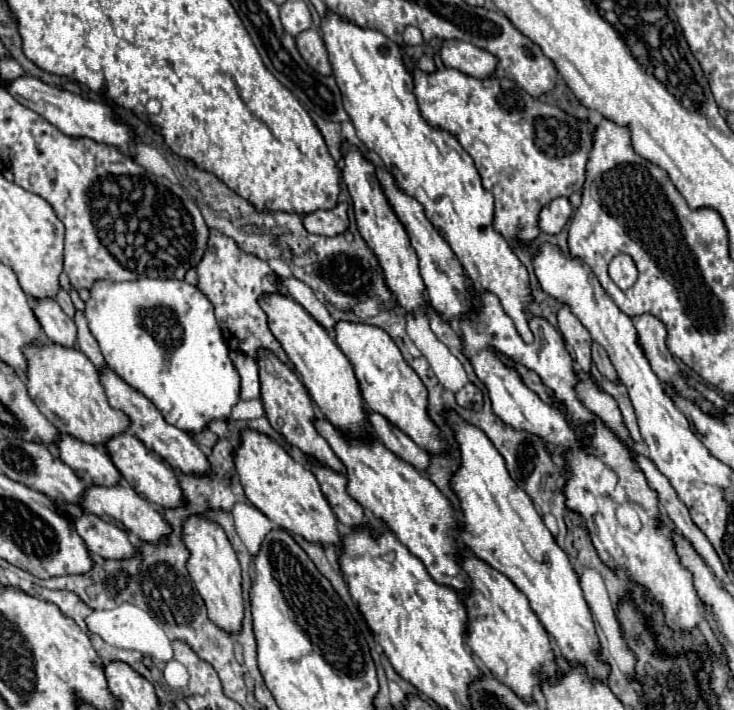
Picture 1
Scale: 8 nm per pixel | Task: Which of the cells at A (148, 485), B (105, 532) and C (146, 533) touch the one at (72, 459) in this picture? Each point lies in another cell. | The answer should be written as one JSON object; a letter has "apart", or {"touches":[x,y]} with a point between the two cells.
{"A":{"touches":[112,462]},"B":"apart","C":{"touches":[103,485]}}

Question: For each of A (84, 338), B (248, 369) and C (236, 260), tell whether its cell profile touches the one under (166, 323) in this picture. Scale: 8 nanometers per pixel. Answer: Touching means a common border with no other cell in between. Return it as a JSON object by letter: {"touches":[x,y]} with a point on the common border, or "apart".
{"A":{"touches":[94,338]},"B":{"touches":[236,371]},"C":{"touches":[214,315]}}

